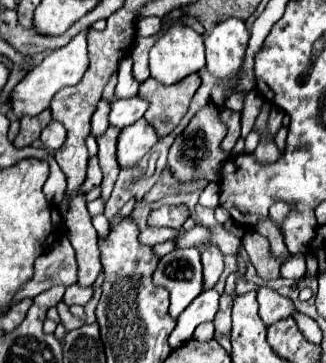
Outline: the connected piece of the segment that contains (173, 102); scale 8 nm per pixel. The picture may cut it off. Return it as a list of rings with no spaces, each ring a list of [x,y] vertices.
[[[192,74],[180,80],[180,84],[164,86],[154,78],[148,78],[140,84],[140,96],[144,96],[150,102],[148,112],[144,118],[156,128],[158,136],[170,134],[182,116],[188,112],[188,104],[194,96],[194,92],[200,86],[200,76]]]

